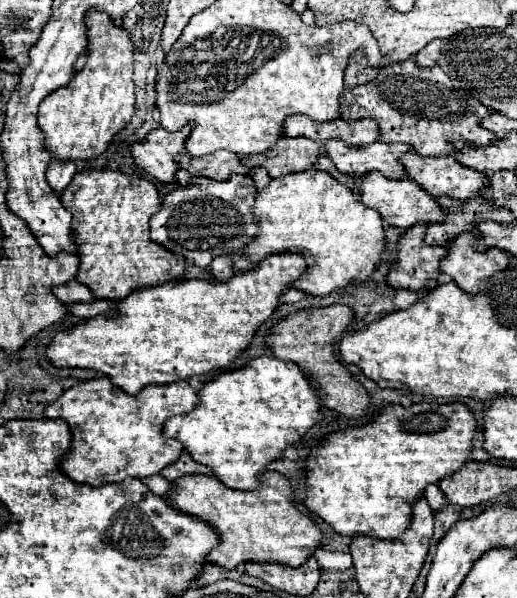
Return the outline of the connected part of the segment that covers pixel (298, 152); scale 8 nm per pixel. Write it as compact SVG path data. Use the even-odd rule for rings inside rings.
M280 138L278 144L264 154L244 156L242 164L246 166L264 166L270 178L280 178L290 172L302 172L314 168L320 156L320 144L310 138Z

